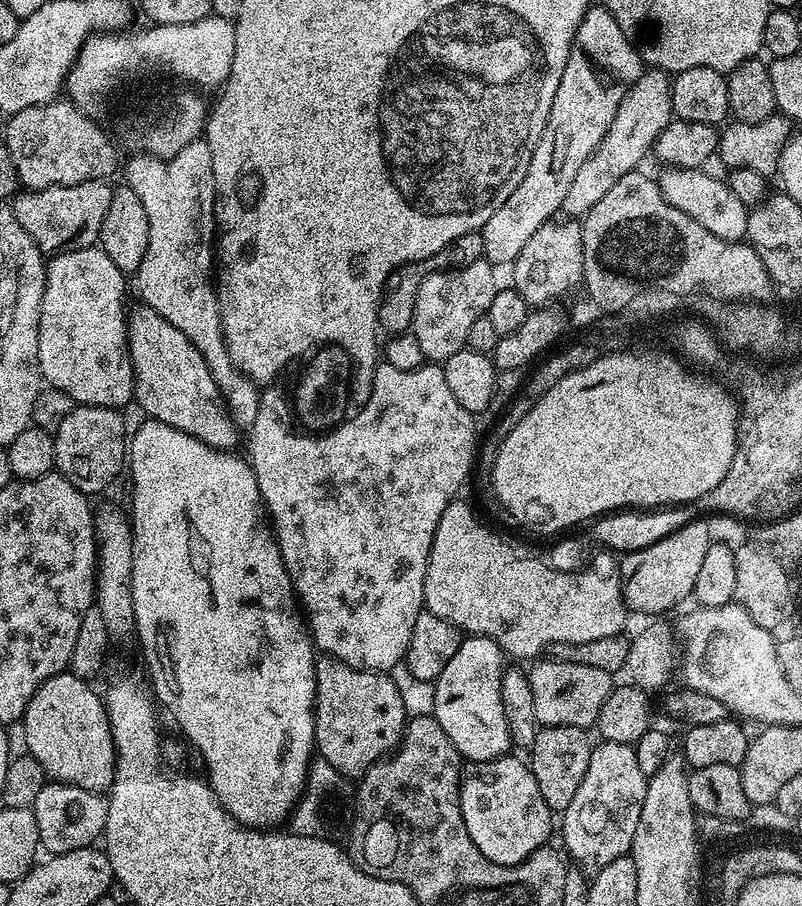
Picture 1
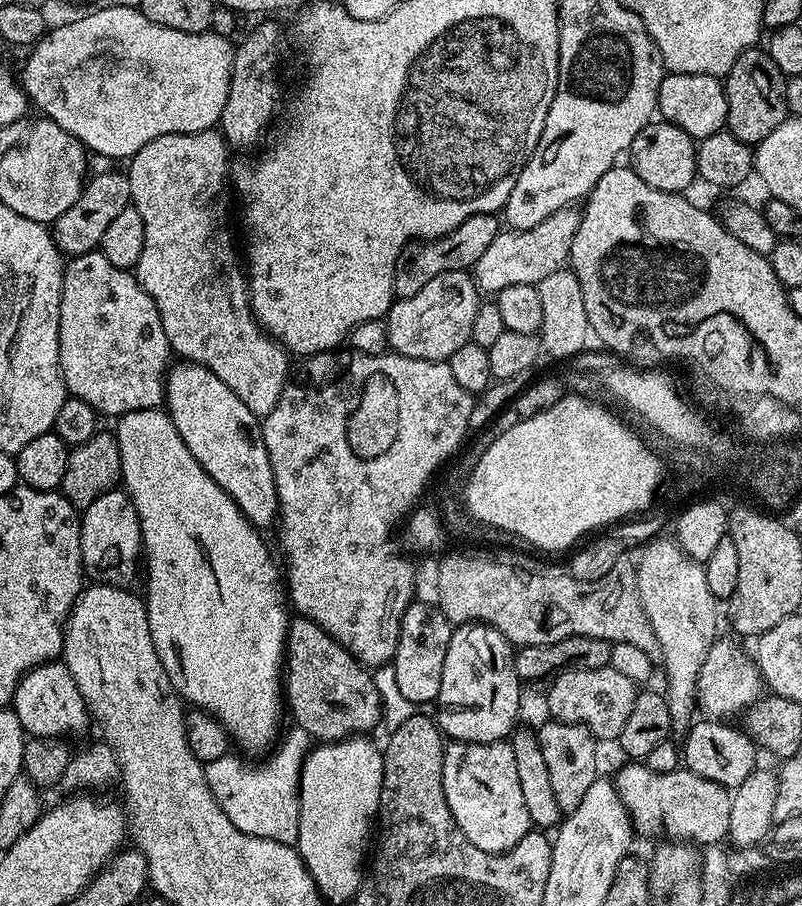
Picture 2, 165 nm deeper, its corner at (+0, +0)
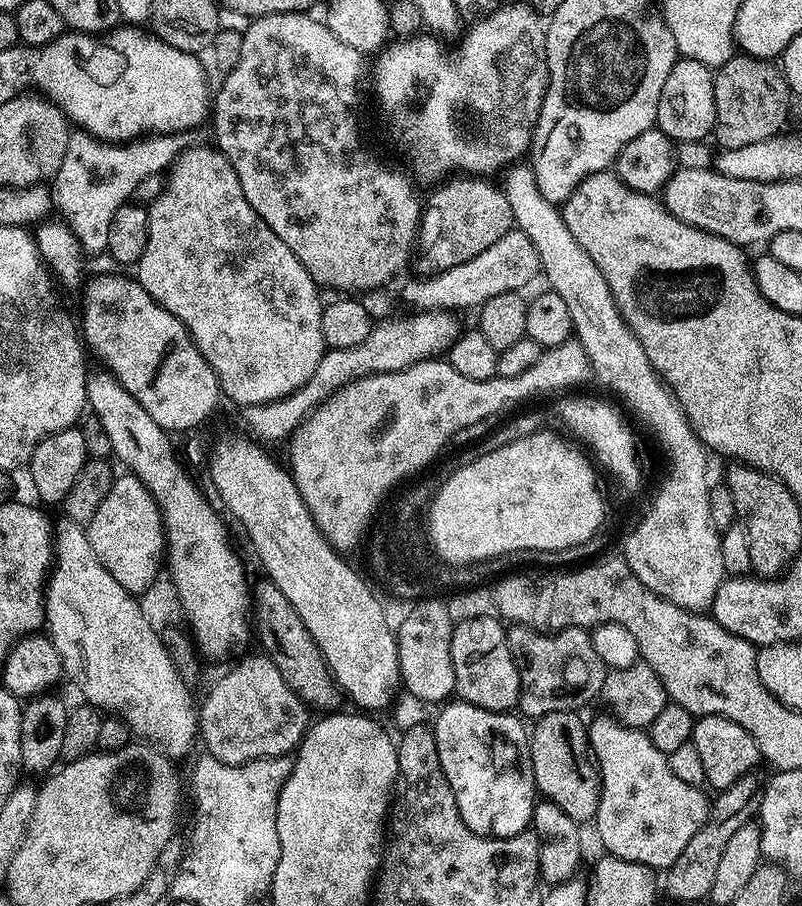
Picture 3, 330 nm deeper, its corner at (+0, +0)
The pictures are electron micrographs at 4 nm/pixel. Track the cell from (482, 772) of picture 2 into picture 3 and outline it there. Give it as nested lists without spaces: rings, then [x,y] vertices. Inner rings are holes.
[[[463,702],[452,703],[445,703],[439,709],[441,712],[436,716],[434,731],[438,742],[438,758],[442,762],[446,782],[450,782],[450,790],[454,790],[458,814],[468,829],[480,836],[516,836],[531,825],[532,811],[538,801],[536,780],[532,777],[532,754],[528,751],[529,733],[518,721],[504,720],[508,718],[499,712],[478,709],[473,704]]]

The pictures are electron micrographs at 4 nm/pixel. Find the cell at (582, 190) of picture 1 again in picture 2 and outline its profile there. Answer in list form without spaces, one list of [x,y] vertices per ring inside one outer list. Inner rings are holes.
[[[569,206],[550,214],[550,218],[538,222],[538,226],[530,230],[501,230],[474,266],[477,288],[481,293],[495,294],[506,290],[506,286],[537,285],[542,278],[546,278],[546,274],[561,271],[572,255],[572,243],[574,234],[578,234],[580,213],[579,207]]]

